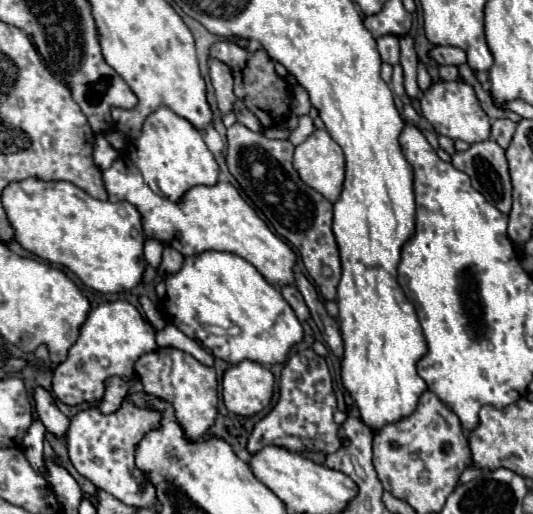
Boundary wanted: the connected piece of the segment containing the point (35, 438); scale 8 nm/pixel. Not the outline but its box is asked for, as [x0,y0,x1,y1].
[24,420,46,472]

